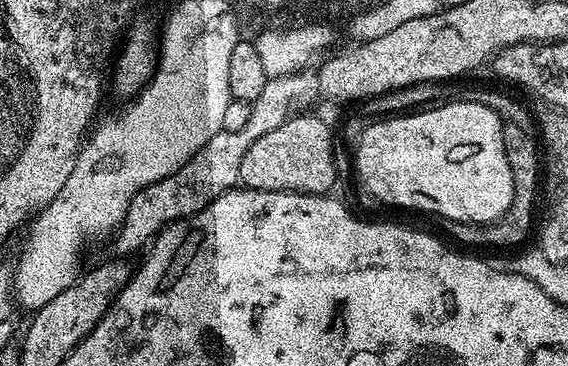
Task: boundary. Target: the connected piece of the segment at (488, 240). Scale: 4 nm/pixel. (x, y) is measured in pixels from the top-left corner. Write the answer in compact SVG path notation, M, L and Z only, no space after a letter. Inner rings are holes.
M506 123L503 127L503 137L507 142L507 157L510 168L514 172L514 201L509 211L493 225L457 223L446 221L446 230L459 242L469 246L515 246L527 236L533 222L533 210L537 196L537 180L541 178L541 154L536 140L531 132L523 127Z

